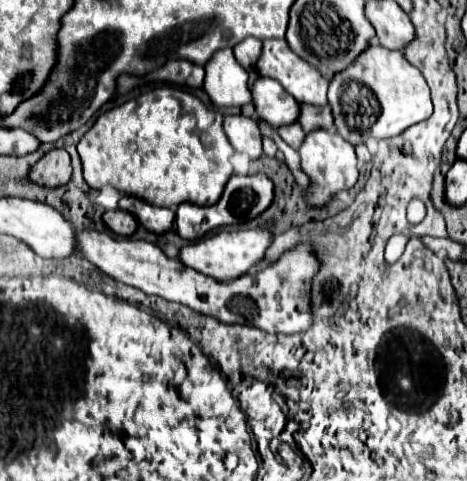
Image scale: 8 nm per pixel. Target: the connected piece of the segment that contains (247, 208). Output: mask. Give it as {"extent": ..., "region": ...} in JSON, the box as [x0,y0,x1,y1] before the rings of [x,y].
{"extent":[176,173,272,241],"region":[[[256,173],[256,175],[232,175],[230,181],[224,187],[222,197],[208,207],[200,207],[194,203],[180,203],[180,207],[176,209],[176,233],[182,239],[188,241],[198,241],[202,239],[206,233],[222,227],[222,225],[240,225],[252,217],[256,217],[258,213],[262,213],[270,203],[272,203],[272,181],[264,175],[264,173]]]}

